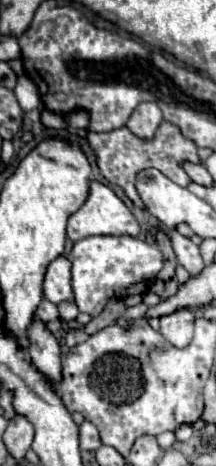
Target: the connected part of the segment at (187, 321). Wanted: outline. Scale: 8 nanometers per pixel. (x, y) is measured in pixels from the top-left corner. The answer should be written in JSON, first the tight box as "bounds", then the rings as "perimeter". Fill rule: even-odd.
{"bounds":[160,309,194,349],"perimeter":[[[178,309],[160,317],[160,333],[168,343],[184,349],[184,345],[190,345],[194,335],[194,313],[190,309]]]}

